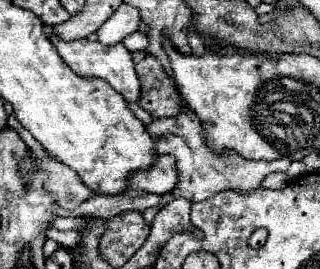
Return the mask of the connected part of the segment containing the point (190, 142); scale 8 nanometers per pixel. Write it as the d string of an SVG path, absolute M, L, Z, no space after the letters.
M182 110L178 116L172 118L160 118L154 120L150 126L146 126L158 154L172 154L178 160L178 176L180 182L170 192L176 198L186 198L190 202L200 202L206 200L218 192L234 190L234 192L254 192L262 188L262 180L272 174L272 172L284 172L290 166L288 158L278 158L274 162L252 162L252 160L242 160L236 154L214 154L208 144L204 142L202 128L198 124L198 118L190 110Z

